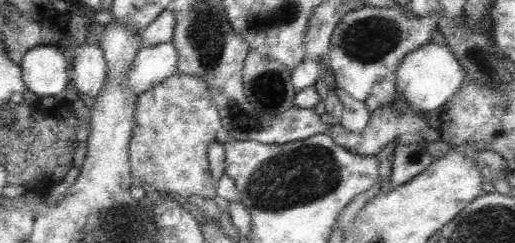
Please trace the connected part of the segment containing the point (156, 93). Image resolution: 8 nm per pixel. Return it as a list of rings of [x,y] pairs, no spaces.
[[[174,71],[170,77],[152,89],[141,93],[136,105],[136,123],[130,143],[130,164],[132,179],[142,180],[145,187],[153,191],[176,193],[185,199],[191,196],[210,196],[215,194],[211,181],[211,170],[208,162],[208,145],[216,140],[217,131],[222,127],[221,116],[213,104],[212,88],[205,77],[188,75]]]

